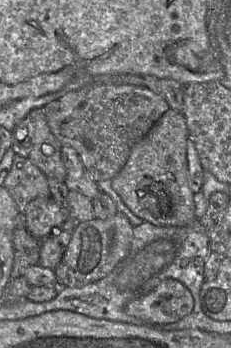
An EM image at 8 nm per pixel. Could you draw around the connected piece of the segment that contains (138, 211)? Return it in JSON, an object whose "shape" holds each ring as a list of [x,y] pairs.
{"shape":[[[169,109],[131,150],[111,186],[129,210],[155,226],[184,227],[195,220],[193,192],[188,183],[188,128],[182,112]]]}

